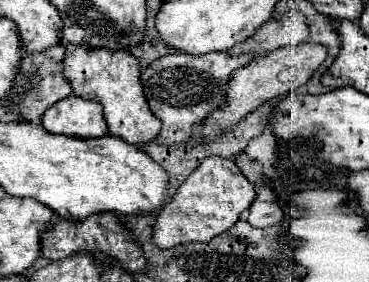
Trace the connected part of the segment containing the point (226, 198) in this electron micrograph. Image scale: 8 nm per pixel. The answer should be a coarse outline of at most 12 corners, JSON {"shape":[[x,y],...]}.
{"shape":[[208,157],[156,219],[160,249],[210,241],[250,209],[232,159]]}

